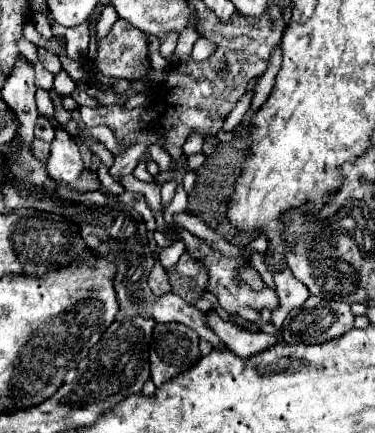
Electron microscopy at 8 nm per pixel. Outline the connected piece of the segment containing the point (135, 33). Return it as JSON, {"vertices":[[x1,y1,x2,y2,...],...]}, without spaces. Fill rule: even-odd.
{"vertices":[[119,19,107,37,97,39,97,53,93,65,105,77,137,81,149,69,145,33,131,27,125,19]]}

